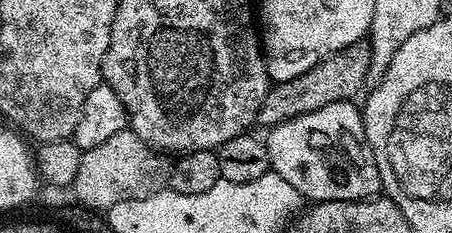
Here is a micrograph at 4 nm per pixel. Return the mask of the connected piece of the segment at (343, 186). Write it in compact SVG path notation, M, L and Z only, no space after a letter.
M340 101L331 103L331 107L319 107L319 111L286 116L286 121L279 122L270 131L269 137L267 136L265 147L269 152L272 172L283 175L283 179L287 179L287 183L291 183L291 187L295 187L295 191L299 191L302 198L313 203L363 201L382 192L379 167L375 163L375 155L365 134L362 110L358 106L356 109L355 106L353 101Z

